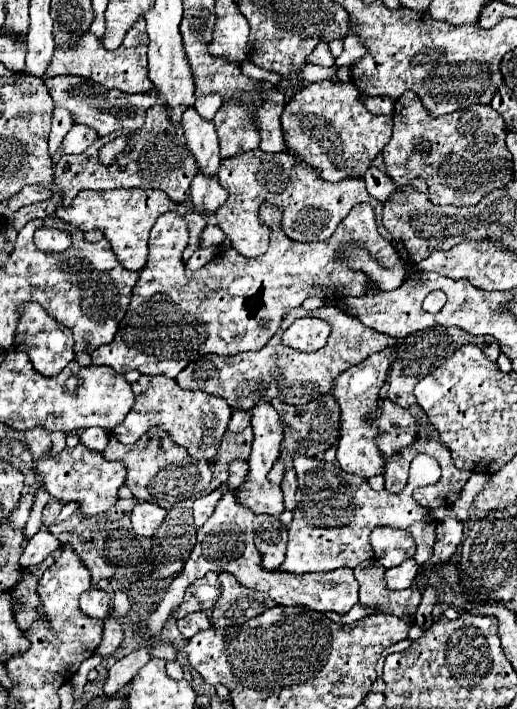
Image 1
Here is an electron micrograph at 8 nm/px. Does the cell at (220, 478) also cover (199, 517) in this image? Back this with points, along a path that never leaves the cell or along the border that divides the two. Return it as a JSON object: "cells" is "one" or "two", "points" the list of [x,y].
{"cells":"two","points":[[205,493],[210,494],[210,492],[213,492],[214,490],[216,490],[216,488],[226,487]]}

